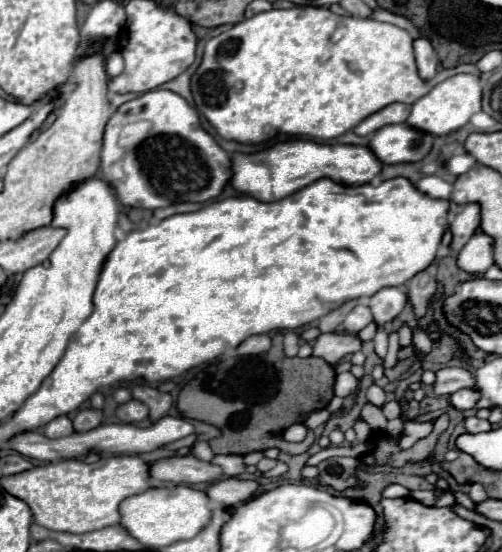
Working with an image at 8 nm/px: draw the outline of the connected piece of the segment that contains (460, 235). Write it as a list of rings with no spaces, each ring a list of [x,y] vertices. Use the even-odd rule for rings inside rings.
[[[475,202],[465,204],[459,210],[457,218],[459,220],[453,220],[453,224],[451,224],[451,234],[453,234],[451,248],[453,250],[461,250],[467,244],[467,240],[479,230],[479,224],[481,224],[481,208],[479,208],[479,204],[475,204]]]

